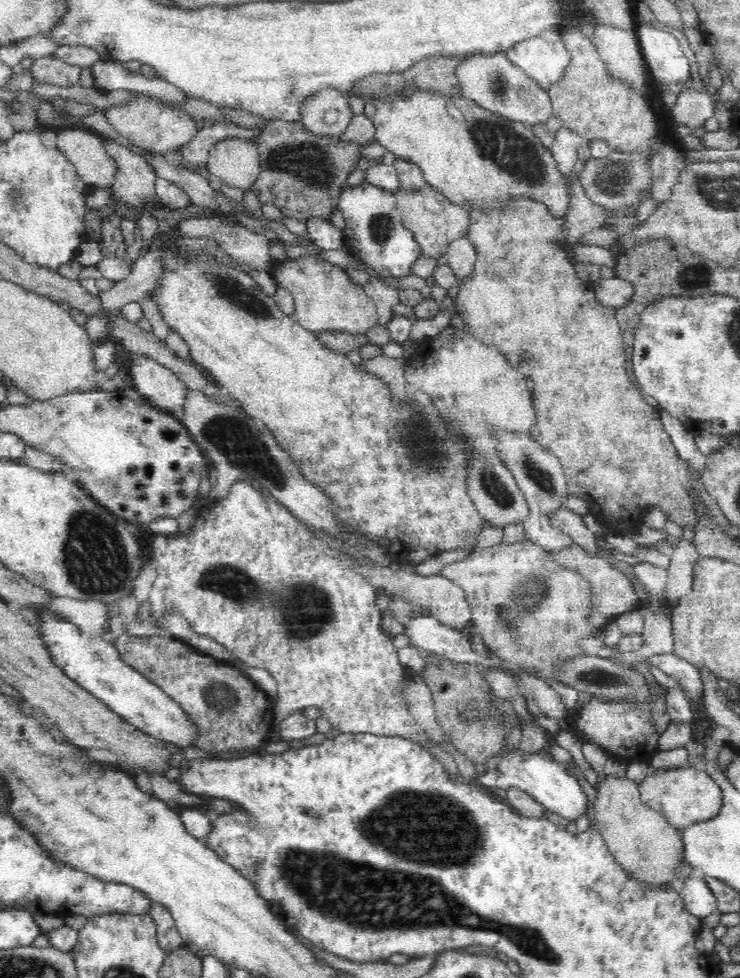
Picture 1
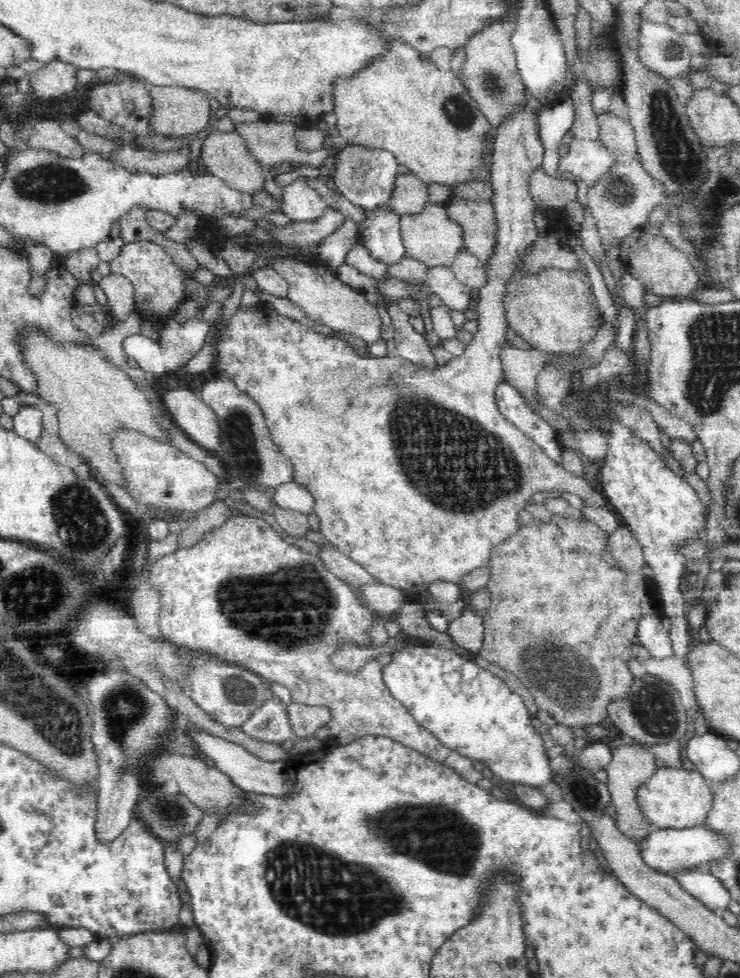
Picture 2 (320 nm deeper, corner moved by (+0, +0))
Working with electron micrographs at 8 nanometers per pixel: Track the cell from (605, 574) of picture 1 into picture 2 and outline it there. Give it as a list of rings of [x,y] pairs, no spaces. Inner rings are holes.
[[[624,522],[611,533],[609,552],[614,560],[618,560],[622,571],[641,573],[641,568],[645,565],[642,547]]]

